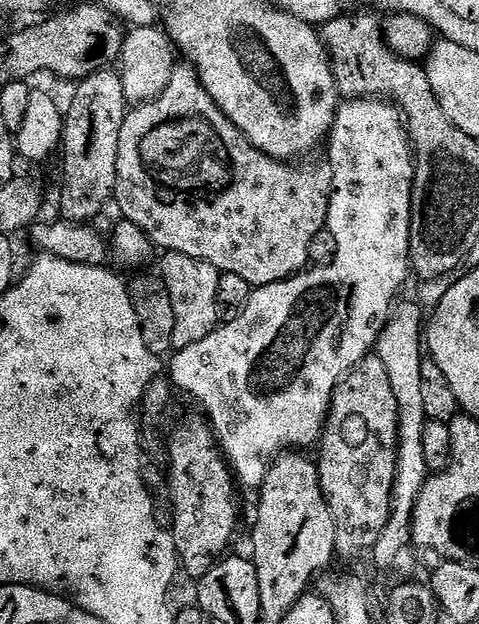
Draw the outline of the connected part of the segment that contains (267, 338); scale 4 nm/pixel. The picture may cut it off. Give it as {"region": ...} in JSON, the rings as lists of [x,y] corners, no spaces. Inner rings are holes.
{"region":[[[353,98],[351,100],[344,100],[339,103],[336,111],[336,119],[332,122],[332,133],[330,135],[330,141],[327,143],[328,146],[328,162],[332,165],[332,186],[330,182],[330,189],[328,190],[328,221],[326,223],[327,229],[332,229],[332,242],[336,245],[336,251],[332,254],[332,259],[329,260],[325,266],[313,265],[311,268],[305,269],[303,272],[295,274],[292,278],[287,278],[281,282],[275,282],[269,286],[261,286],[253,289],[252,296],[249,298],[244,309],[239,311],[231,320],[225,324],[217,325],[216,329],[210,332],[210,336],[206,336],[206,340],[202,340],[198,344],[190,344],[186,348],[176,350],[171,355],[172,358],[172,374],[170,373],[170,381],[177,391],[185,390],[186,393],[192,394],[192,398],[197,402],[198,405],[204,409],[203,417],[206,419],[209,426],[212,428],[212,436],[216,440],[216,445],[231,473],[234,475],[235,481],[241,482],[244,486],[252,486],[252,488],[258,488],[264,483],[264,477],[268,471],[269,466],[285,452],[295,451],[297,448],[304,448],[300,446],[312,446],[315,447],[319,443],[320,436],[324,432],[324,419],[328,416],[328,405],[332,403],[332,394],[336,390],[336,385],[340,382],[341,378],[348,373],[352,367],[357,366],[363,358],[369,357],[370,351],[375,347],[377,338],[380,337],[380,328],[382,323],[387,319],[390,311],[393,309],[394,303],[397,301],[400,289],[404,286],[404,281],[407,280],[408,274],[410,278],[410,259],[408,257],[408,241],[410,240],[410,220],[412,219],[412,175],[414,173],[414,151],[412,149],[412,143],[408,137],[408,131],[406,129],[406,123],[399,110],[396,109],[395,105],[391,101],[381,100],[379,98]]]}

